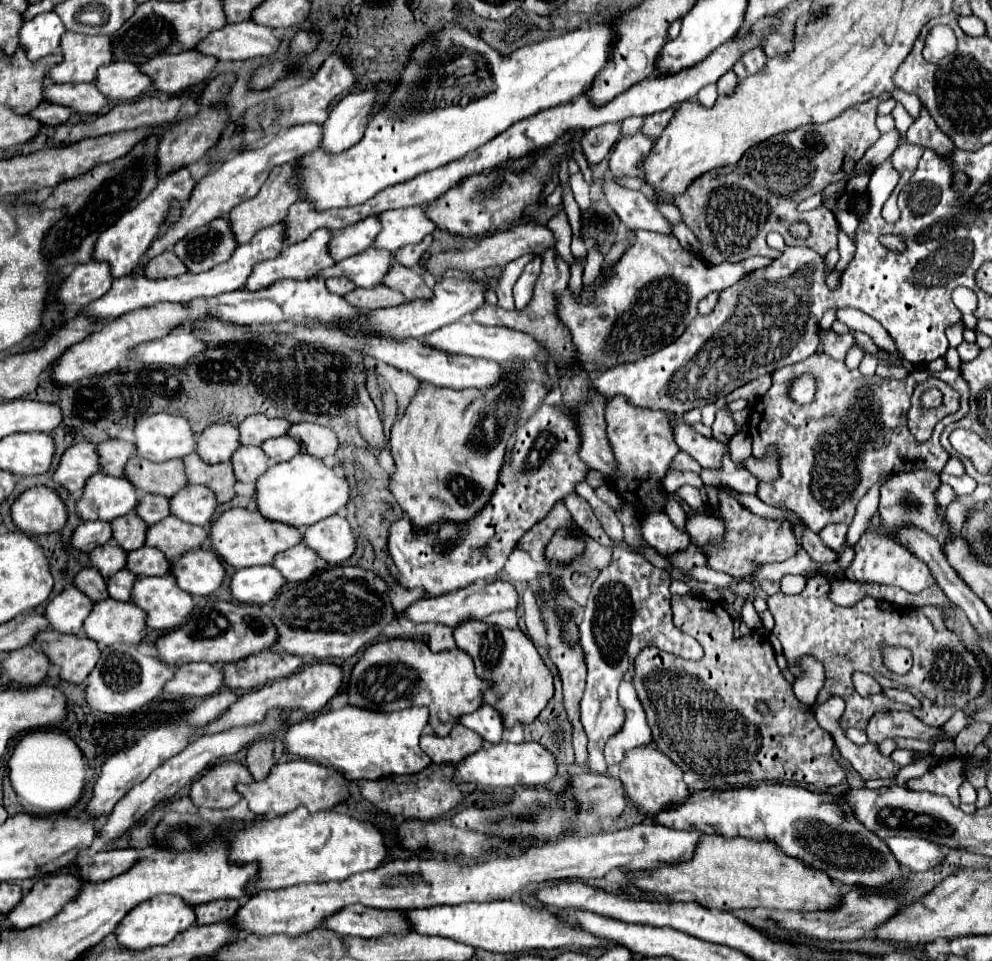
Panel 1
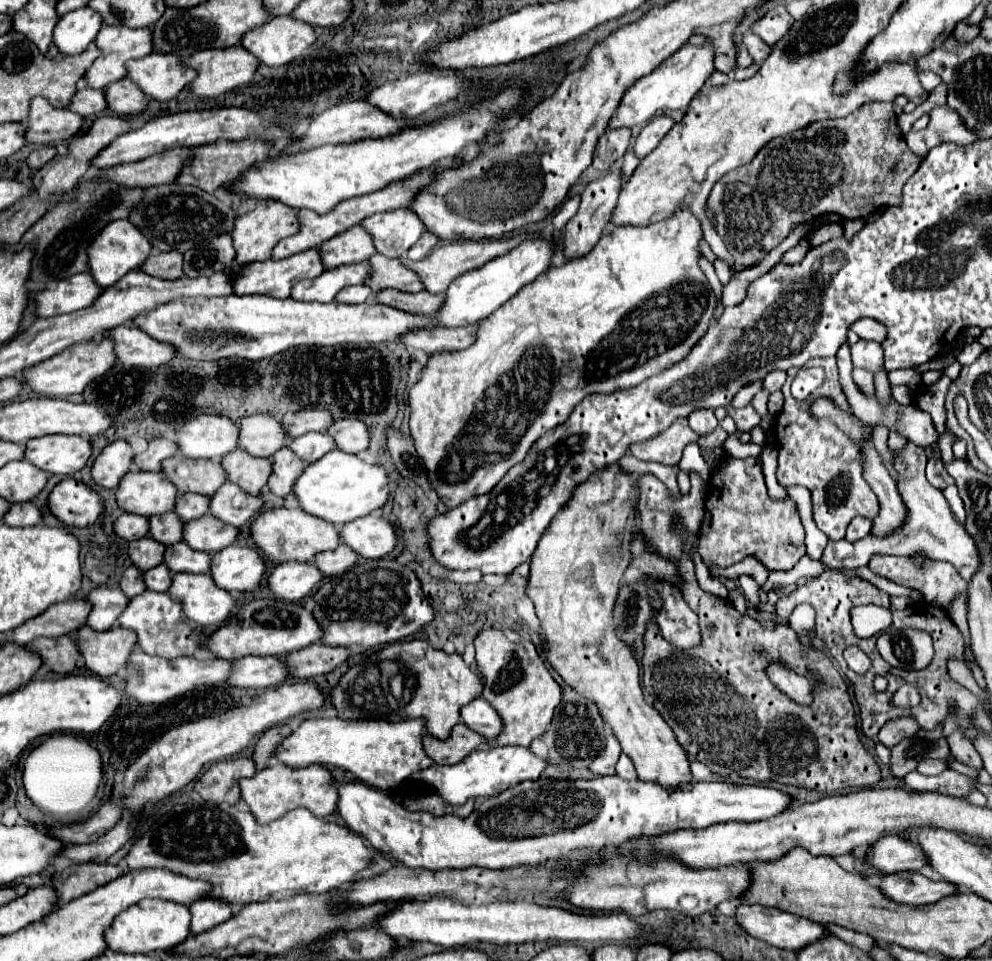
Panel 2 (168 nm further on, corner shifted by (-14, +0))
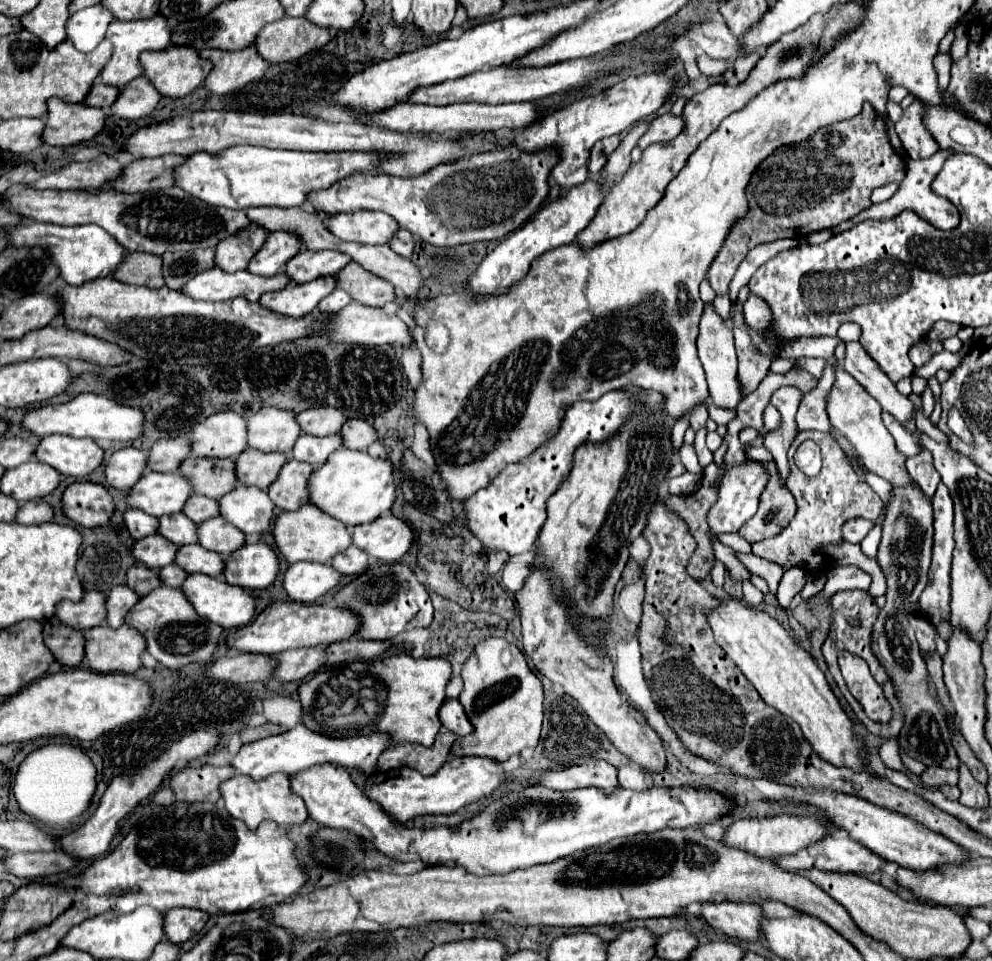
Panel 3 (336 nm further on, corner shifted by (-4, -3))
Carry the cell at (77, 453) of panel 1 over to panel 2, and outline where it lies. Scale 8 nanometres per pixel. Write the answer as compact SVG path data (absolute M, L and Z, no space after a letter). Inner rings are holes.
M116 440L104 448L92 468L92 478L104 488L116 488L126 472L132 468L134 450L126 440Z

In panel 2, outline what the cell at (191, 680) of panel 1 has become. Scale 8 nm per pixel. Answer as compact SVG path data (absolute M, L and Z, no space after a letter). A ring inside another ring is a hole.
M250 656L234 662L234 674L228 686L238 688L274 688L288 680L286 662L278 656Z

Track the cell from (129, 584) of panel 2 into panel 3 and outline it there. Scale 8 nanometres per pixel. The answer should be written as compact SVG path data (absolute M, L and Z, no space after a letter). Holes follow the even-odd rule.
M134 565L128 569L126 573L126 585L138 595L138 597L144 597L146 593L150 593L152 589L160 587L160 581L158 581L158 575L156 571L144 567L144 565Z

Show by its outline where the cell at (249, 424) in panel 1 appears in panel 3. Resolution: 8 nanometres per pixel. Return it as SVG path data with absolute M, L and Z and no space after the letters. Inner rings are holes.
M316 407L316 409L306 409L296 415L296 421L300 421L302 433L308 435L332 435L338 433L346 417L340 413L340 409L334 407Z

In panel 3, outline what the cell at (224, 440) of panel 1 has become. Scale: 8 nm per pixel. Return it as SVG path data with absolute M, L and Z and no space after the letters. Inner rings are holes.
M262 407L256 415L248 417L248 447L260 449L262 453L284 453L290 455L294 441L300 437L300 427L294 421L294 413L276 407Z

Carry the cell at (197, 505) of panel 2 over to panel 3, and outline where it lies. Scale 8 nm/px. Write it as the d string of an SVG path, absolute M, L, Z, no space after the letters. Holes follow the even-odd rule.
M192 495L192 497L188 497L182 513L190 521L196 521L196 525L198 525L198 523L218 515L218 501L210 499L210 497L204 497L204 495Z

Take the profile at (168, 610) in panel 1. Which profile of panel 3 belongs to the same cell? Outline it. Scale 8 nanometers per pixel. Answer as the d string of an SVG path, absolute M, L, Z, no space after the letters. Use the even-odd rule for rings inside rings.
M192 573L192 575L186 577L186 581L184 581L184 585L180 589L184 591L184 595L188 597L190 605L196 609L196 613L200 617L220 625L224 631L232 631L236 627L248 625L250 619L254 617L256 599L252 595L248 595L244 589L240 589L240 587L228 585L220 577L208 577L204 573Z

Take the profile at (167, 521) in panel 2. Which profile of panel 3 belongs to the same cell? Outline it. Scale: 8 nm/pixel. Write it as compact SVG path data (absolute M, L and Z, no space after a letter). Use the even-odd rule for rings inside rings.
M182 513L176 515L168 515L168 517L160 517L158 519L158 533L162 537L166 537L168 541L194 541L196 543L196 523L192 523L188 517L184 517Z

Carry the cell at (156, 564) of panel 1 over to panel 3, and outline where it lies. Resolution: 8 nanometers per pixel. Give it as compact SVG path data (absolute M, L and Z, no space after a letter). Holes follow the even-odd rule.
M182 545L174 557L176 565L182 565L186 573L204 573L210 577L218 577L224 569L224 557L202 549L200 545Z

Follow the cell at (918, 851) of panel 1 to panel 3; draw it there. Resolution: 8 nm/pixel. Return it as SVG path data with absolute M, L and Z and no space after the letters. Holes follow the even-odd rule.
M828 835L820 843L808 847L808 853L816 857L816 867L824 871L848 871L848 873L876 873L884 867L884 859L876 857L868 847L852 841L848 835Z

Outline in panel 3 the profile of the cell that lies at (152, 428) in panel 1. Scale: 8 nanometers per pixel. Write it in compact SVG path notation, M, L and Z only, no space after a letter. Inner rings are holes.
M232 411L214 413L192 427L190 441L198 457L238 457L246 447L246 419Z

